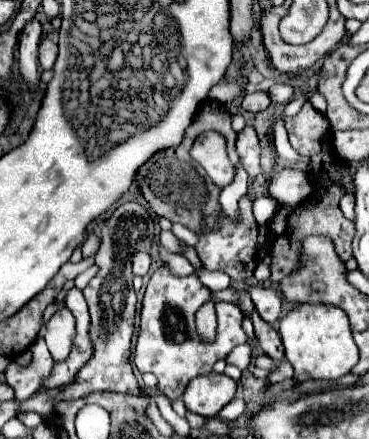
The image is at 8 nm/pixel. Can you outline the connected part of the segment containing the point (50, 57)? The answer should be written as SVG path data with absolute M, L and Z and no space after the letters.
M44 38L40 42L40 50L38 50L38 60L40 60L42 70L50 70L56 62L56 56L58 56L58 46L52 40Z

